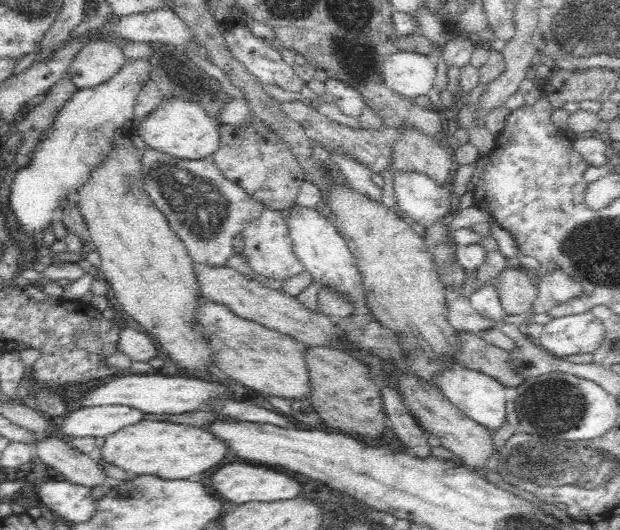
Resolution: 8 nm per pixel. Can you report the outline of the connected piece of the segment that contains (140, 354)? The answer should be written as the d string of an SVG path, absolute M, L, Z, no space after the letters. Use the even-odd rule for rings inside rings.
M122 327L117 349L135 362L149 362L152 358L159 356L159 351L154 342L144 332L139 332L133 327Z

